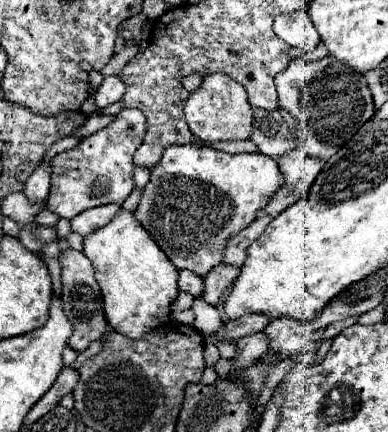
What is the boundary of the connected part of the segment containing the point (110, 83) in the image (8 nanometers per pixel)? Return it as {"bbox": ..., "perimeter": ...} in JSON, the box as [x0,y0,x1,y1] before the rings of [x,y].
{"bbox":[95,76,125,108],"perimeter":[[[107,76],[107,78],[103,80],[103,84],[99,86],[99,92],[95,94],[95,104],[97,104],[99,108],[105,108],[105,106],[121,100],[123,92],[125,92],[125,86],[123,86],[121,78],[117,78],[117,76]]]}

